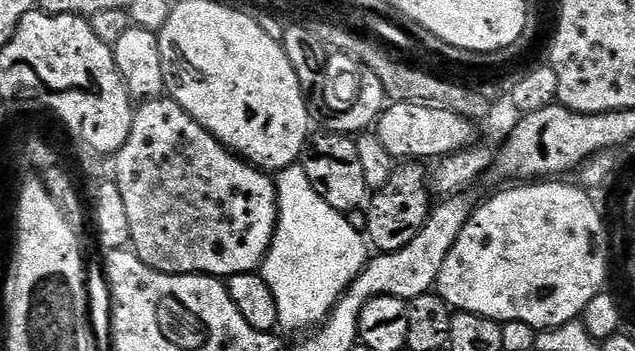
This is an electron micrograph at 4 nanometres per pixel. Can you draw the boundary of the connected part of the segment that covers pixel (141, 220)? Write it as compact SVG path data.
M157 98L143 101L133 111L130 138L126 138L126 146L122 146L114 153L115 160L116 176L114 176L114 182L118 186L118 194L122 194L122 203L126 205L126 222L130 222L130 234L132 235L130 244L136 257L142 262L146 262L146 266L175 276L227 278L243 272L256 272L263 265L264 256L270 250L272 239L276 233L276 219L280 213L275 179L269 173L249 164L244 157L231 152L222 141L215 140L197 120L190 118L190 114L186 114L186 110L182 110L182 106L178 106L176 100Z

